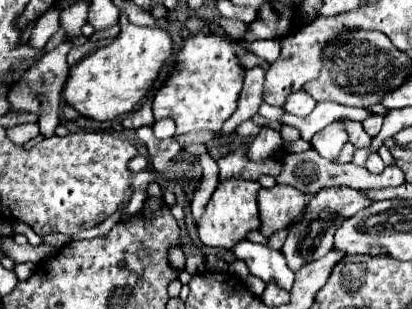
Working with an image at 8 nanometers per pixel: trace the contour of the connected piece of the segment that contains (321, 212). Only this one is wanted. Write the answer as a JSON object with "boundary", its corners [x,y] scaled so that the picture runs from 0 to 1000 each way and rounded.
{"boundary":[[[799,605],[799,612],[765,625],[765,638],[755,638],[755,650],[735,689],[735,709],[711,722],[701,767],[682,806],[682,819],[697,838],[697,864],[706,864],[706,877],[721,877],[735,858],[794,825],[808,806],[813,741],[823,741],[823,728],[837,709],[857,702],[867,683],[891,676],[900,657],[905,657],[900,638],[891,638],[881,618],[867,618],[852,605]]]}

